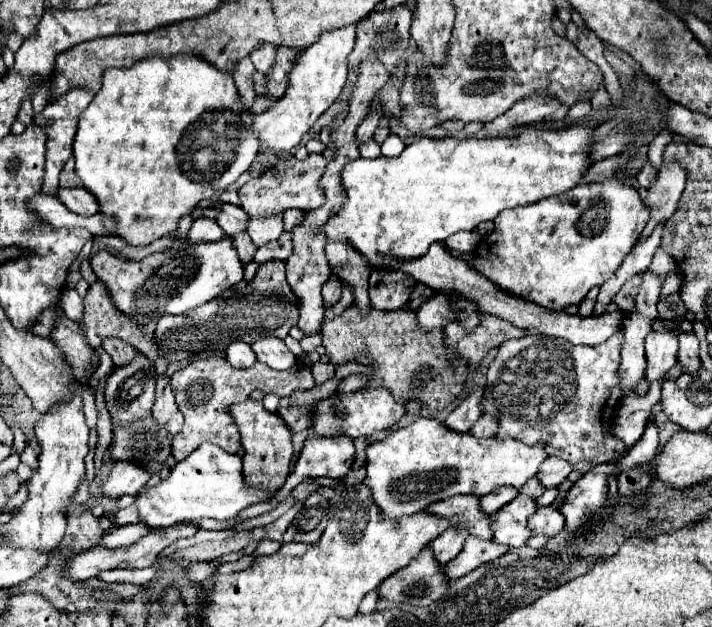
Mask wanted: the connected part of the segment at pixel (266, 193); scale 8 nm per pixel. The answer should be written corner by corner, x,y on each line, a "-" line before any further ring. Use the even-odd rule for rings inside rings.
290,154
280,156
280,162
272,168
268,168
260,178
254,178
246,182
238,194
242,208
248,216
266,216
270,212
284,212
288,208
300,208
300,210
314,210
320,208
326,200
324,190
320,188
320,178
324,174
328,160
322,154
310,154
304,162
296,160

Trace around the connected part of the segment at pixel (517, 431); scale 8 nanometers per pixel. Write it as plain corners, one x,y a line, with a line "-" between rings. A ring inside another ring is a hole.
614,332
606,342
598,346
574,346
564,342
564,338
548,336
524,336
518,340
506,340
500,344
496,358
488,368
488,382
482,400
482,410
500,416
498,438
518,438
524,444
546,444
550,456
564,458
580,472
588,472
596,464
608,464
626,454
620,440
612,434
612,418
616,404
620,400
620,350
624,342
624,332

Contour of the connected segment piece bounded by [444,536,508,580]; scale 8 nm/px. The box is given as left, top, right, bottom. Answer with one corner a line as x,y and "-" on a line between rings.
468,538
462,552
446,564
444,572
448,580
456,580
472,570
476,570
478,566
492,562
496,558
500,558
504,552
508,552
508,546
500,546
494,540
484,540
484,538

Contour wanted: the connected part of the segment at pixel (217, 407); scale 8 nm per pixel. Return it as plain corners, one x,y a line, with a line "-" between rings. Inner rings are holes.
210,356
206,360
196,360
188,364
186,368
172,374
172,388
176,394
176,404
180,412
184,414
184,426
180,434
174,436
172,442
172,456
176,460
184,460
196,446
202,442
212,442
216,446
222,446
222,450
238,452
240,450
240,434
234,424
234,420
228,414
228,406
234,402
244,402
252,390
259,389
266,394
278,394
278,396
290,396
296,390
310,390
316,382
312,378
310,368
298,364
292,370
272,370
270,366
264,366
262,362
256,362
252,368
238,370
232,368
226,358

